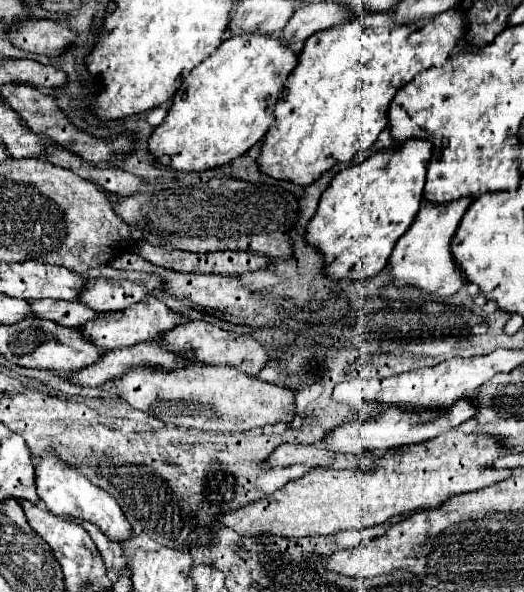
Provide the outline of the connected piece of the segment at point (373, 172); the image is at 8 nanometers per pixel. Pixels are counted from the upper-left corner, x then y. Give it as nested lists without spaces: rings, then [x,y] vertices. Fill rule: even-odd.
[[[408,140],[398,152],[388,148],[334,176],[304,232],[304,240],[322,254],[324,272],[330,280],[348,278],[364,282],[388,264],[398,236],[410,228],[420,208],[426,160],[430,160],[430,144]]]

